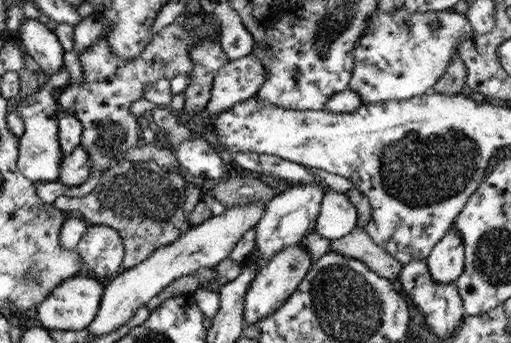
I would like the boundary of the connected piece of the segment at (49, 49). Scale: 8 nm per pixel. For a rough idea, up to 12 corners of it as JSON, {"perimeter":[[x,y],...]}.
{"perimeter":[[43,19],[23,20],[19,44],[43,80],[65,68],[64,46]]}

